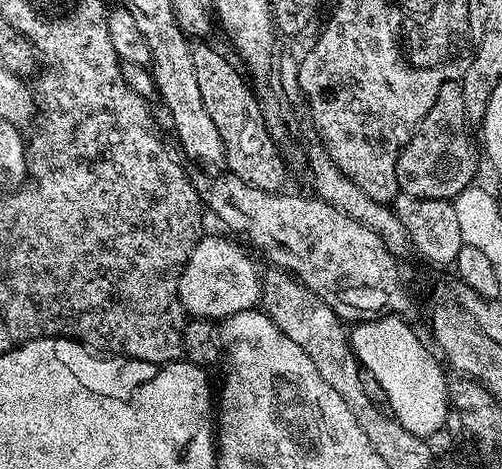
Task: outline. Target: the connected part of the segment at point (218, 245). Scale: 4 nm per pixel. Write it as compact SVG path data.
M206 233L195 244L195 248L191 248L191 256L179 276L179 300L183 304L186 315L193 318L224 320L230 318L232 314L254 309L260 303L262 271L260 269L257 271L252 258L254 255L247 254L237 243L232 242L235 241L232 237L229 238Z

